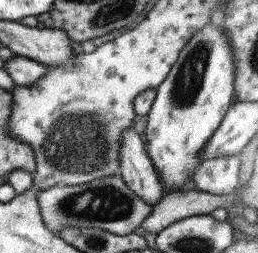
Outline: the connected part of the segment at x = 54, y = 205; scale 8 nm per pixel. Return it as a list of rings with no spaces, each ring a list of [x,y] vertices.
[[[119,173],[82,185],[44,187],[38,194],[43,220],[50,231],[60,235],[65,227],[96,227],[118,235],[138,233],[141,223],[153,212],[154,204],[144,202]]]

